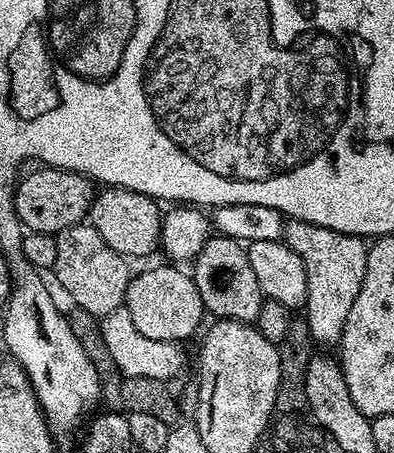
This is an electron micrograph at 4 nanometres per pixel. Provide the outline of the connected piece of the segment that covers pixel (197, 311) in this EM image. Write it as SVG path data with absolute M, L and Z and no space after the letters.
M174 264L155 265L152 269L147 269L144 273L136 272L131 278L127 288L127 299L125 306L129 311L129 316L133 319L133 324L137 331L149 339L184 343L199 329L199 324L205 318L205 310L201 303L201 291L197 291L197 283L190 272L185 268L176 267Z

